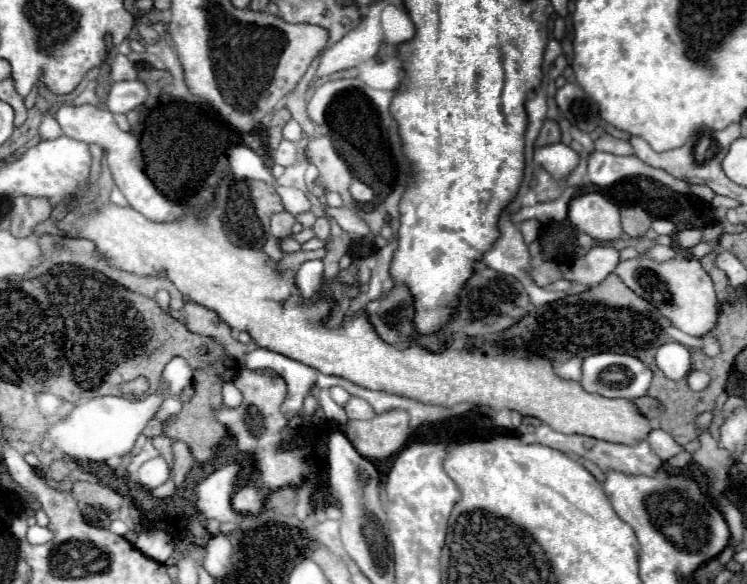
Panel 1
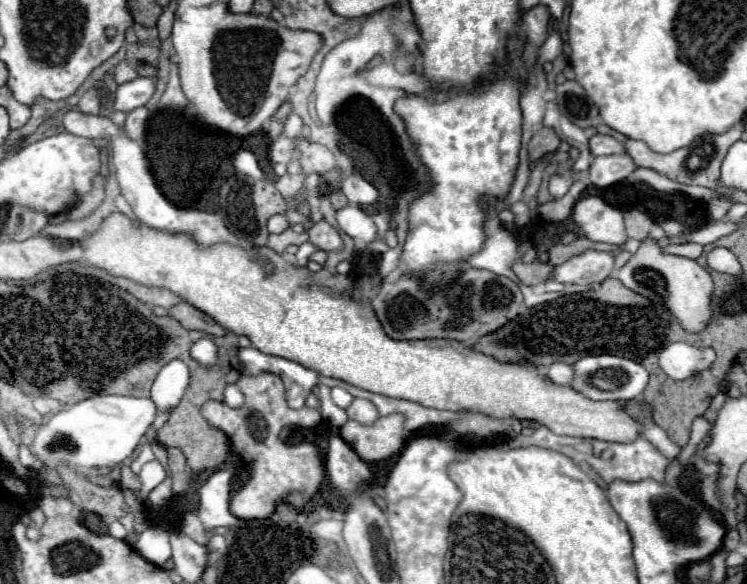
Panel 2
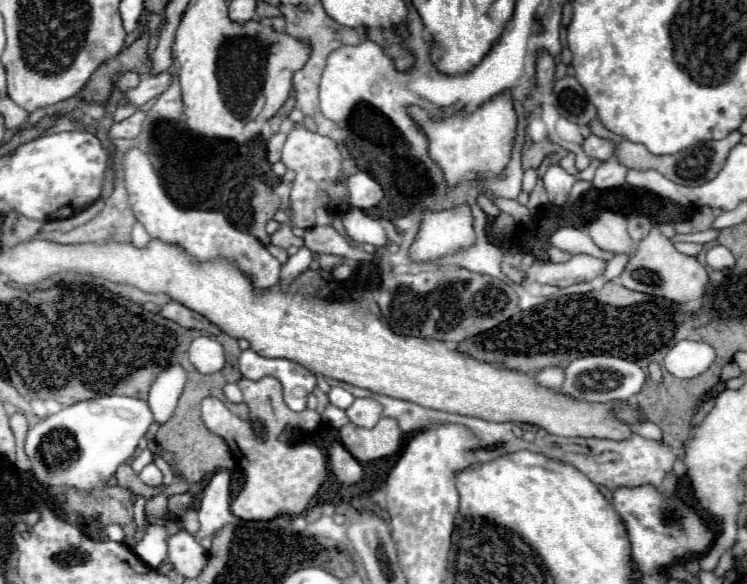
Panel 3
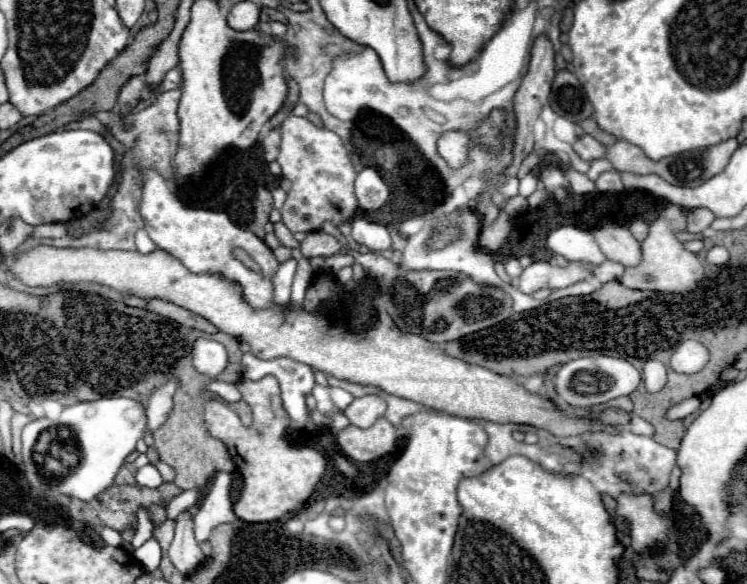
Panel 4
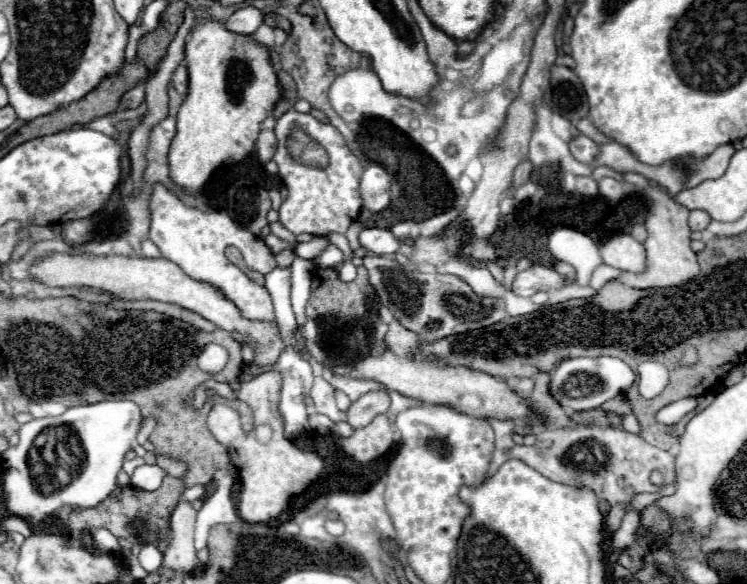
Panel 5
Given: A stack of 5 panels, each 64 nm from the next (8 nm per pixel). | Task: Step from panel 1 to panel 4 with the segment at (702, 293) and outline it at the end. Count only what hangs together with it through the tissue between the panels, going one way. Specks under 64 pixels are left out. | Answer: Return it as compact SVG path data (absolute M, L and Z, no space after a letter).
M668 202L656 220L650 222L650 234L642 242L642 262L636 268L628 268L620 282L626 288L636 290L656 290L656 292L676 292L686 294L696 288L696 284L704 276L704 268L696 254L688 252L684 244L676 238L676 232L686 230L686 208L680 208L678 204Z

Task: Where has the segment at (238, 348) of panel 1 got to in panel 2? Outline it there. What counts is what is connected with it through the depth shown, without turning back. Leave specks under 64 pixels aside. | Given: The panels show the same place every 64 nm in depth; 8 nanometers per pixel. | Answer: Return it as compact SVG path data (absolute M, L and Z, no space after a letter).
M180 302L180 304L172 306L168 310L168 314L188 330L202 330L210 336L224 336L226 334L226 330L220 324L216 324L210 316L206 316L204 312L196 310L194 306L190 306L186 302Z

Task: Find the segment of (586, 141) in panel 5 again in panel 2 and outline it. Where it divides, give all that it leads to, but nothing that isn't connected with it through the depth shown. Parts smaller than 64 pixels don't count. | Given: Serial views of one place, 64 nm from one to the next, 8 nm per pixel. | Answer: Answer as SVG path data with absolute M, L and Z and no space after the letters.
M594 134L590 138L590 152L592 156L610 156L610 154L624 154L624 146L614 140L612 136Z

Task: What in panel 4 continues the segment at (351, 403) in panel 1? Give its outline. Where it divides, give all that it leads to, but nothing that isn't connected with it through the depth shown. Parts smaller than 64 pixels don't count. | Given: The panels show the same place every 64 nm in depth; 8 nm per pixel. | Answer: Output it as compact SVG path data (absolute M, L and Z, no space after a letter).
M370 394L370 396L356 398L344 410L344 416L350 420L350 424L358 428L370 428L380 416L384 416L384 412L386 412L386 400L382 396Z

